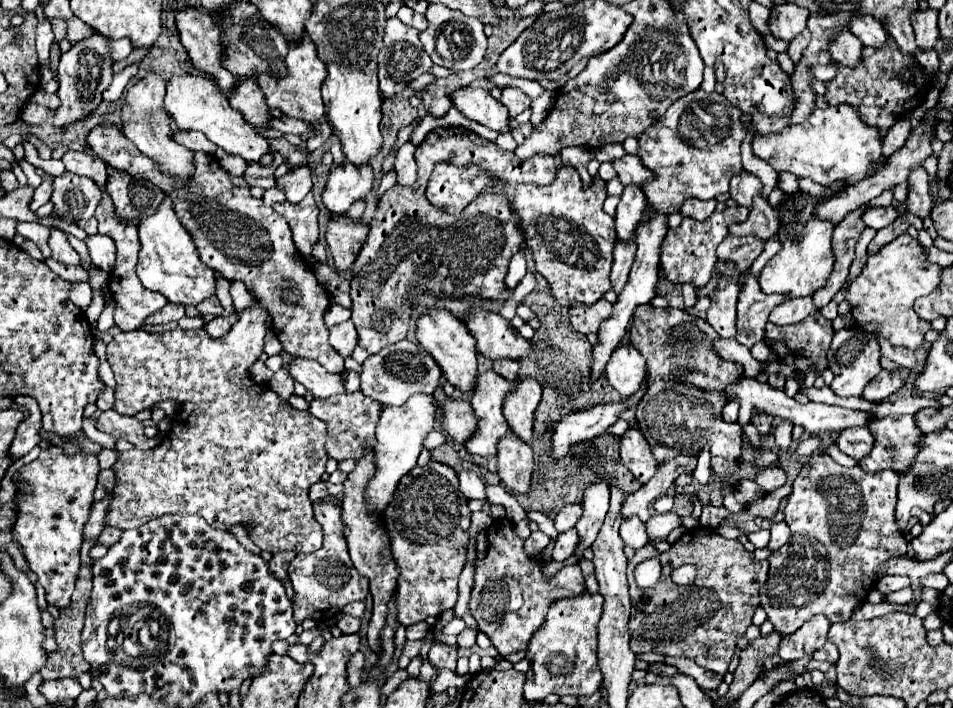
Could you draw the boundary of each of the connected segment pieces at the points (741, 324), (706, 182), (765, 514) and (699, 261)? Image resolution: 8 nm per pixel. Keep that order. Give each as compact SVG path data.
M745 270L745 280L741 284L741 292L737 298L737 336L735 340L747 348L761 342L765 336L765 324L769 312L785 302L785 296L765 294L757 284L757 278Z
M697 90L673 102L657 124L649 126L639 138L637 156L653 172L653 180L643 184L645 198L659 214L671 214L687 198L709 200L725 194L733 174L741 170L741 140L745 138L741 110L729 104L723 94Z
M783 486L783 488L777 488L777 490L773 490L771 494L765 494L763 498L759 498L757 502L753 502L753 504L747 504L747 514L749 516L753 516L753 518L767 518L767 520L771 520L773 516L775 516L775 512L777 512L777 508L779 508L779 502L783 500L783 498L787 498L791 494L791 486Z
M735 206L735 208L725 208L723 212L713 212L709 218L705 220L695 220L695 218L683 218L679 228L669 228L663 246L661 246L661 264L665 268L665 276L671 284L683 284L683 282L693 282L695 288L703 288L707 286L707 282L711 280L711 272L715 268L717 262L717 246L721 244L721 240L729 234L727 226L731 222L743 222L747 216L747 208L743 206Z

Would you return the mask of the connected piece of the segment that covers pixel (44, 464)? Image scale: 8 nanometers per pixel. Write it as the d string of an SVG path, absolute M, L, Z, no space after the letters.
M55 446L43 450L37 460L19 470L31 484L31 494L25 494L19 500L13 539L21 546L25 560L29 562L29 570L37 574L39 584L45 588L47 602L57 608L65 608L69 604L69 594L73 594L75 588L81 534L93 506L97 470L97 456L65 456L63 450Z

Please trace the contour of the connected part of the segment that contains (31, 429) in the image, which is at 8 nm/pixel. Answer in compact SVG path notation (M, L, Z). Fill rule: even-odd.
M17 396L15 402L19 406L27 408L29 416L23 420L21 428L17 430L13 446L9 446L9 450L7 450L9 458L21 458L21 456L25 456L29 450L33 450L41 442L41 438L37 434L39 428L41 428L41 410L39 410L39 406L29 396Z

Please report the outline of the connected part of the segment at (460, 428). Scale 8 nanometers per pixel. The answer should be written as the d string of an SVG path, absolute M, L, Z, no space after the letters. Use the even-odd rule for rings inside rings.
M435 388L433 402L441 408L441 426L445 434L457 444L461 444L461 440L465 440L465 436L477 428L477 418L473 416L469 402L453 400L443 392L443 388Z

